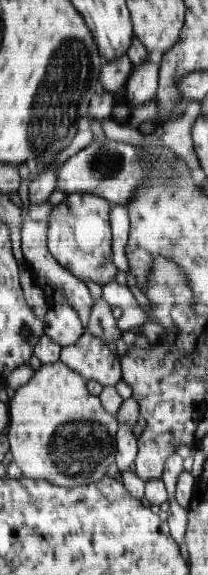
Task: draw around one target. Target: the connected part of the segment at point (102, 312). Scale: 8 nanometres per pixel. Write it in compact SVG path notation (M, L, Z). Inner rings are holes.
M95 299L85 330L99 338L103 344L115 343L122 339L122 331L117 327L117 320L111 312L111 305L102 299Z

